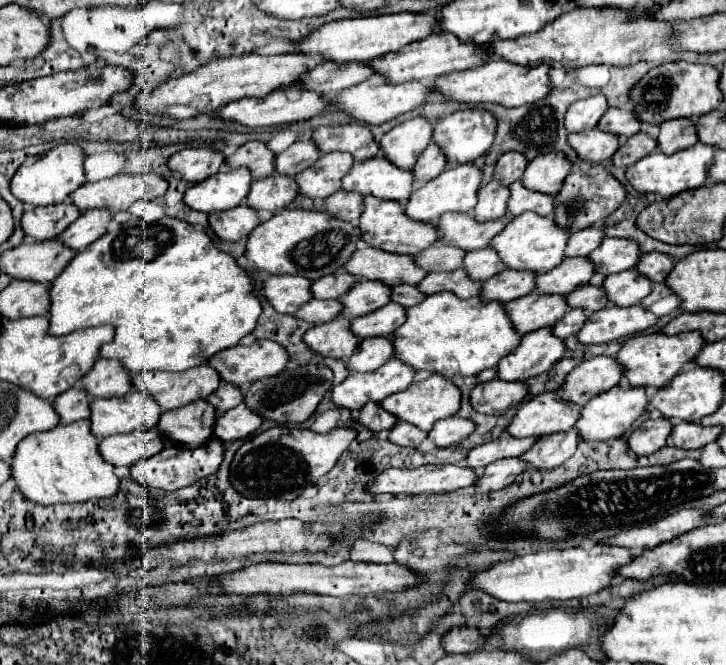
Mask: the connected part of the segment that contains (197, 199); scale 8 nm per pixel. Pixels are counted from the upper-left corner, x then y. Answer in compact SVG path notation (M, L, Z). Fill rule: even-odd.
M247 168L221 170L211 178L193 184L185 192L183 202L197 212L205 212L205 214L223 212L239 206L245 200L251 180L253 178Z

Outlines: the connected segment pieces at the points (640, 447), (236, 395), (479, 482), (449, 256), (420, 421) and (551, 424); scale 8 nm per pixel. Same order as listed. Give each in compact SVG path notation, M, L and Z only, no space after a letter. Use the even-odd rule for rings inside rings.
M663 418L645 420L627 438L627 448L629 448L629 452L633 450L637 456L647 456L647 454L659 450L663 444L667 444L669 434L671 434L669 420L663 420Z
M221 382L219 388L211 396L205 398L205 402L211 402L215 412L223 414L225 410L231 410L231 408L235 408L235 406L239 406L243 402L243 392L233 384Z
M507 458L507 460L493 462L475 480L473 490L475 490L475 494L487 494L493 490L501 490L501 488L509 486L523 470L527 470L527 464L519 458Z
M433 244L427 250L419 252L413 260L419 264L425 272L451 272L463 266L463 250L457 250L453 246L443 246L443 244Z
M431 374L431 376L423 378L423 380L413 382L407 390L395 392L395 394L387 396L387 398L381 402L381 406L383 406L387 412L391 412L393 416L397 416L399 420L409 422L409 424L413 424L413 426L417 426L417 428L429 432L437 420L441 420L441 418L451 418L451 416L459 410L459 402L461 402L461 392L459 392L459 388L457 388L451 380L447 380L447 378L439 376L439 374Z
M543 392L519 406L507 426L507 434L513 438L529 438L567 432L579 420L579 414L581 406L565 402L557 392Z

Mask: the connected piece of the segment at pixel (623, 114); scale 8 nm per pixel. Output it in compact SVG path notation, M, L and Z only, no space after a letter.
M609 108L603 118L599 120L599 130L615 134L615 136L633 136L639 132L641 122L635 118L631 110L619 110L619 108Z

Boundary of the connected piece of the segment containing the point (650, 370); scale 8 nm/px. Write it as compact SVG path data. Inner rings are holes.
M655 332L655 334L641 334L625 340L613 358L625 370L625 378L631 386L649 386L659 391L669 386L675 374L679 374L679 370L685 364L693 362L701 346L703 346L703 338L699 332L683 332L679 336L665 336L661 332Z

